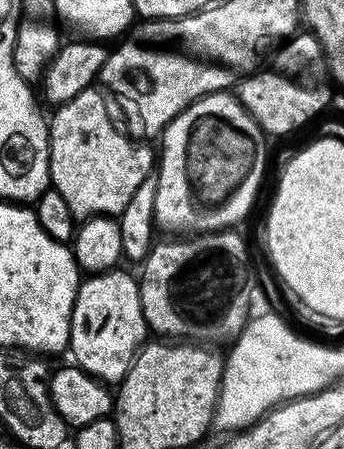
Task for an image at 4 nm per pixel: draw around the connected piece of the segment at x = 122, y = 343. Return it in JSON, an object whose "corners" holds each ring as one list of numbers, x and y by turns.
{"corners":[[121,269,92,273,76,291,68,347,75,366,105,385,119,385,145,342,146,324,140,304,140,284]]}

